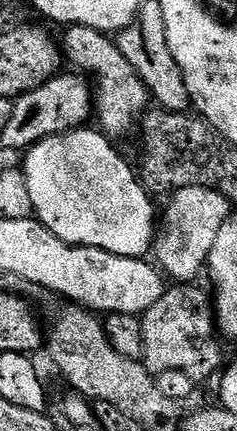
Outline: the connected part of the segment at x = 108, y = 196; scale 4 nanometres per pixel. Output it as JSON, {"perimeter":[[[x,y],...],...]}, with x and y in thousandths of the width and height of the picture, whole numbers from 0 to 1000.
{"perimeter":[[[388,292],[165,325],[114,346],[105,362],[118,364],[93,374],[110,432],[127,432],[148,508],[283,566],[325,566],[338,575],[426,575],[502,594],[608,599],[646,582],[667,548],[667,492],[658,501],[658,483],[624,457],[637,455],[629,439],[608,434],[578,392],[561,383],[553,390],[489,343],[502,341]]]}

